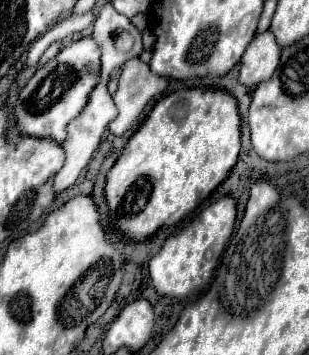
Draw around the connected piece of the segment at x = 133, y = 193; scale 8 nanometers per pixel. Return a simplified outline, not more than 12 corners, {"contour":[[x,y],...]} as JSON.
{"contour":[[162,97],[108,171],[140,241],[192,213],[240,153],[236,99]]}

